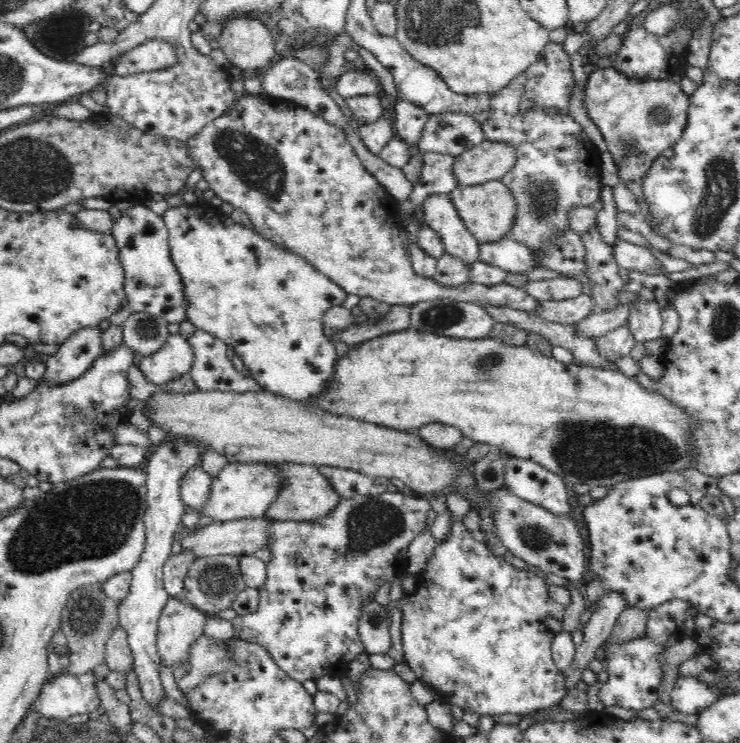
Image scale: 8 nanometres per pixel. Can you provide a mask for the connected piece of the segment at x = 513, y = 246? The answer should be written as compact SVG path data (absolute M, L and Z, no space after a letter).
M509 236L497 242L480 245L479 260L514 274L528 274L530 270L540 266L535 251Z

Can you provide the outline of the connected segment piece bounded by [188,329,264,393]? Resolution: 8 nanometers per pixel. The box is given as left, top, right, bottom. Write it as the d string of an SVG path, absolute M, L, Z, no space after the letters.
M196 330L189 338L196 360L191 369L192 381L200 390L260 392L264 387L251 376L242 376L226 354L226 341L205 330Z

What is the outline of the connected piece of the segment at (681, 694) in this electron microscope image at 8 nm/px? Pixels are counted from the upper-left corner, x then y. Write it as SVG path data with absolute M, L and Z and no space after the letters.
M679 676L671 692L672 708L682 715L699 714L720 698L711 690L711 686L696 676Z

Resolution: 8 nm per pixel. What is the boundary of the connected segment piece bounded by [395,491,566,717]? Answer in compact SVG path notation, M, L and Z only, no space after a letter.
M449 491L446 493L447 508L452 511L454 515L454 524L452 524L452 532L446 538L446 542L436 546L433 557L426 563L426 570L416 575L418 590L409 596L402 596L400 604L395 604L400 607L403 613L402 629L402 646L404 647L404 662L419 680L426 687L431 688L439 697L439 699L450 705L458 706L465 712L475 712L484 716L500 716L507 713L510 714L529 714L530 712L537 712L540 709L545 710L554 705L560 705L565 694L565 686L563 679L563 671L561 671L551 656L551 647L554 638L558 632L562 631L562 621L565 616L565 607L558 604L549 596L550 583L542 576L534 576L527 571L517 570L509 562L495 556L492 551L486 547L486 543L476 541L467 531L464 525L464 518L470 512L467 506L467 500Z

